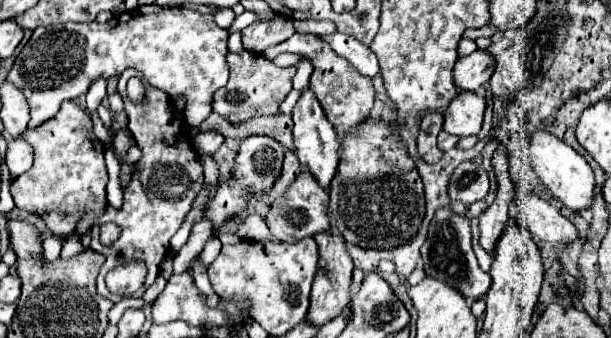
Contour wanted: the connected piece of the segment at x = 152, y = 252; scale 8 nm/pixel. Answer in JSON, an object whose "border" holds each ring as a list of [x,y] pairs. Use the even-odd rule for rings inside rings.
{"border":[[[126,69],[120,75],[118,81],[118,93],[124,99],[126,105],[126,115],[130,119],[128,129],[136,141],[136,145],[142,149],[142,159],[136,163],[136,173],[130,183],[130,187],[124,191],[124,205],[120,211],[108,207],[104,217],[92,227],[92,241],[90,247],[98,253],[106,253],[106,263],[100,269],[100,275],[96,279],[98,293],[110,301],[120,301],[118,295],[112,295],[106,285],[104,277],[110,269],[114,269],[118,263],[128,263],[136,261],[136,251],[140,253],[138,259],[146,265],[146,281],[144,287],[138,289],[132,297],[140,297],[150,283],[154,283],[158,275],[158,263],[170,249],[170,239],[172,235],[182,227],[186,221],[186,215],[192,209],[192,203],[196,195],[202,191],[204,175],[198,163],[198,155],[192,149],[188,135],[184,133],[184,123],[180,117],[176,117],[170,111],[170,97],[166,93],[160,93],[158,89],[148,89],[146,85],[146,97],[140,103],[134,103],[130,97],[126,97],[126,81],[128,77],[136,75],[134,69]],[[102,223],[116,223],[120,227],[120,237],[114,241],[114,245],[100,245],[100,231],[98,225]]]}

